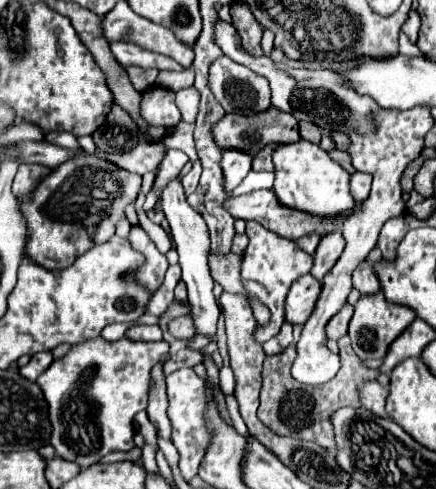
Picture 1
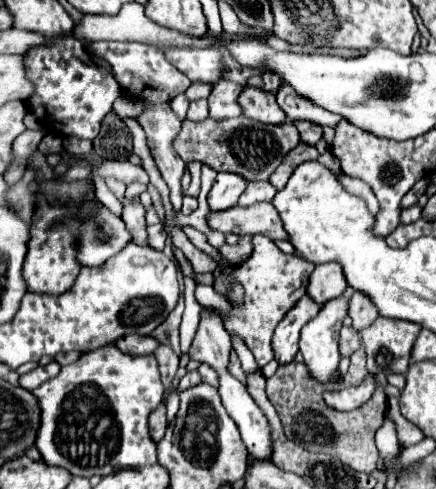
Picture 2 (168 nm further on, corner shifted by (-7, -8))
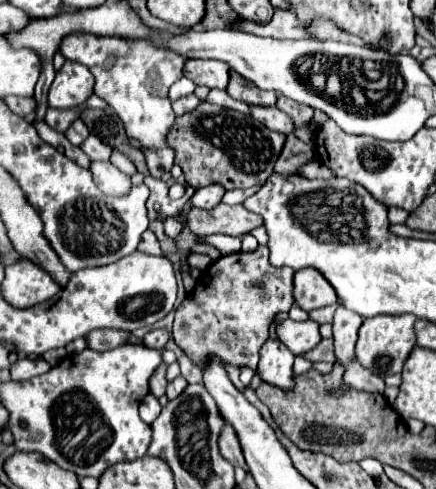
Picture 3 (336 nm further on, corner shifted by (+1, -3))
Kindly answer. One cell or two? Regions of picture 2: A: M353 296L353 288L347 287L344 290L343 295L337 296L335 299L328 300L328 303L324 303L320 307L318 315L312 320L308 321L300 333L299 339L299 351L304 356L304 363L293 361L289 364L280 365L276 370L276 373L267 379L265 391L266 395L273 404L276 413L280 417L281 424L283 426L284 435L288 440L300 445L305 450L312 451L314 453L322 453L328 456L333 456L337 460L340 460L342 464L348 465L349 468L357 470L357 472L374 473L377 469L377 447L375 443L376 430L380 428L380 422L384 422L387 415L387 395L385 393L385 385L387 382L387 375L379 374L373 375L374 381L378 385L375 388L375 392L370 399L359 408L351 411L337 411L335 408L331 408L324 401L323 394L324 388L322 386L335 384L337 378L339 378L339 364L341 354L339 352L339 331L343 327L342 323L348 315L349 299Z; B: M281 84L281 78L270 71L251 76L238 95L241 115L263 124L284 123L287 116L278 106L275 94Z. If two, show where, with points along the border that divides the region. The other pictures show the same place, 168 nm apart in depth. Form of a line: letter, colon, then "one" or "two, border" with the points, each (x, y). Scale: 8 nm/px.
A: two, border (304, 363), (308, 374), (322, 384)
B: two, border (247, 85), (262, 87), (274, 93)

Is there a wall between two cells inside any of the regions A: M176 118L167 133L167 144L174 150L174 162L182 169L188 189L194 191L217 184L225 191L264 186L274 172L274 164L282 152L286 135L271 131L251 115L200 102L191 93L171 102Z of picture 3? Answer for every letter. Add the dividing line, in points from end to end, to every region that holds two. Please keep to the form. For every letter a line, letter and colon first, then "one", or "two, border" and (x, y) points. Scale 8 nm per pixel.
A: two, border (200, 102), (192, 110), (176, 116)

